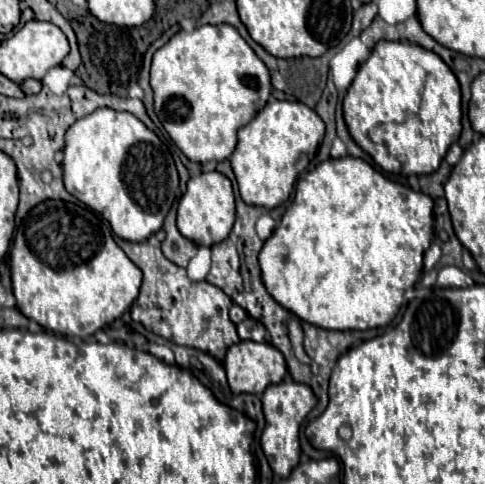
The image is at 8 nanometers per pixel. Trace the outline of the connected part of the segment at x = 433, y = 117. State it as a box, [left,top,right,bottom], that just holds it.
[343,40,461,174]

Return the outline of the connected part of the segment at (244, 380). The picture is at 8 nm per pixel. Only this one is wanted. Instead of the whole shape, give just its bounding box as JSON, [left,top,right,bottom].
[223,342,287,394]

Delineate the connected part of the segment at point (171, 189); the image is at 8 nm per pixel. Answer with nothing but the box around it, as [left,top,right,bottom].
[61,108,179,242]

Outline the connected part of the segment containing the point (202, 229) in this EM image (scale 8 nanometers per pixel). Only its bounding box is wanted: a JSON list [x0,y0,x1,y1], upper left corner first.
[177,170,235,248]

